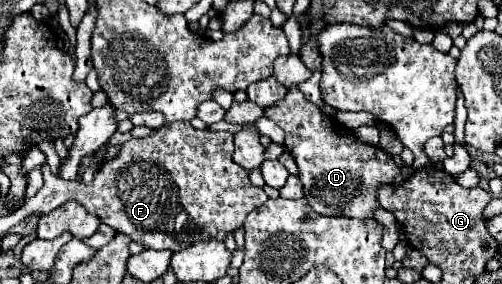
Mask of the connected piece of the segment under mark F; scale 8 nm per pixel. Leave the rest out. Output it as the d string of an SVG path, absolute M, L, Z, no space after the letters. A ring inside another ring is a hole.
M189 121L169 123L169 125L163 125L161 129L155 129L149 137L132 138L130 141L124 143L120 153L114 159L111 159L111 161L107 161L107 163L95 173L95 179L93 179L91 185L83 185L83 183L78 183L77 181L63 180L54 176L46 163L43 164L42 174L44 185L39 191L37 191L35 197L31 197L31 199L25 201L23 211L25 211L25 217L31 215L31 213L43 213L43 215L45 215L45 213L57 209L59 205L63 205L65 201L73 199L73 201L81 203L89 213L97 215L103 223L107 223L109 227L113 227L115 231L125 233L127 237L131 237L131 239L133 239L135 243L139 243L143 249L169 249L169 251L179 251L179 249L183 249L183 247L187 247L187 245L193 245L193 243L197 243L197 241L205 241L205 239L223 239L223 241L225 241L235 229L239 229L239 227L243 225L245 217L247 217L253 209L261 207L261 205L267 201L265 191L263 191L261 187L251 185L251 181L249 181L249 177L247 177L247 171L245 171L243 167L237 167L237 163L233 163L233 149L235 149L235 147L233 147L233 135L231 135L231 133L213 133L213 131L209 131L209 129L199 131L199 129L195 129ZM187 223L191 223L191 227L189 227L189 233L187 233L185 241L181 241L181 239L179 239L179 233L181 233L181 229L183 229Z

